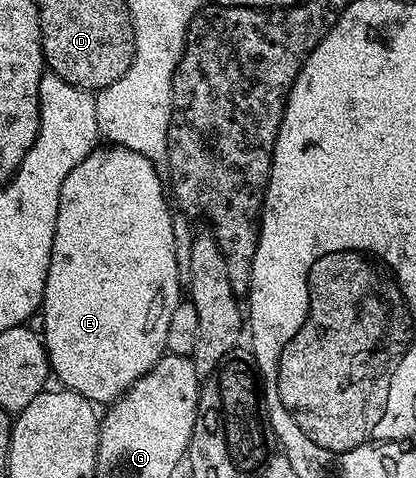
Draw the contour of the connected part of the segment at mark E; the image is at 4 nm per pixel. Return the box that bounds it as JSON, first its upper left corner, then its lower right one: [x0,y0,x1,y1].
[42,148,182,404]

